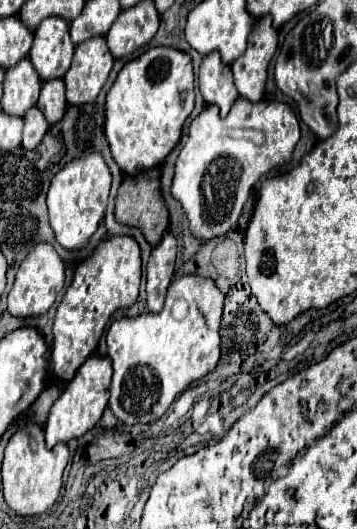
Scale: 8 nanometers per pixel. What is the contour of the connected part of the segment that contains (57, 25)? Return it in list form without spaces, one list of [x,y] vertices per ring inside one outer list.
[[[60,17],[44,19],[34,31],[34,45],[28,55],[42,81],[62,79],[70,67],[72,55],[74,43],[70,41],[68,23]]]

